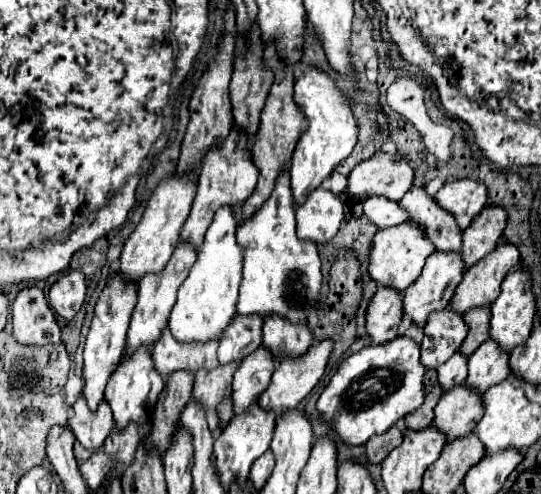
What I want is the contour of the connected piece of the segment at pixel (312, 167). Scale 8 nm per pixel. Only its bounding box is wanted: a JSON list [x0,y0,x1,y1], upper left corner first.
[290,66,358,204]

